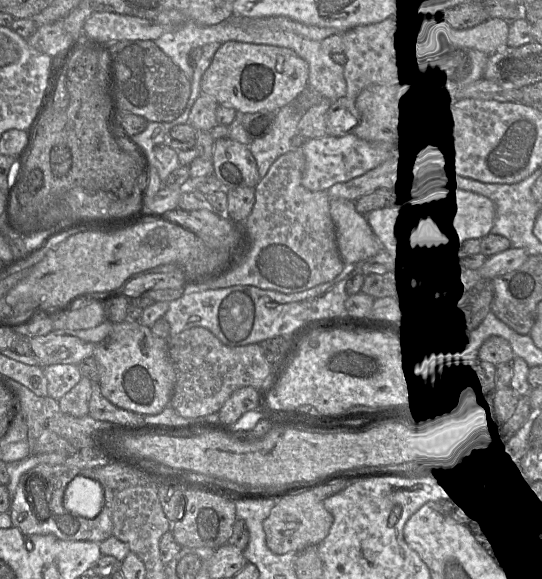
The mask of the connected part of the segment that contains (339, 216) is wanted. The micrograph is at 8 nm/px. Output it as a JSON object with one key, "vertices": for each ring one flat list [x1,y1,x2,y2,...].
{"vertices":[[343,198,330,199,330,214,344,264,365,261,382,250,366,216,356,210,355,202]]}

